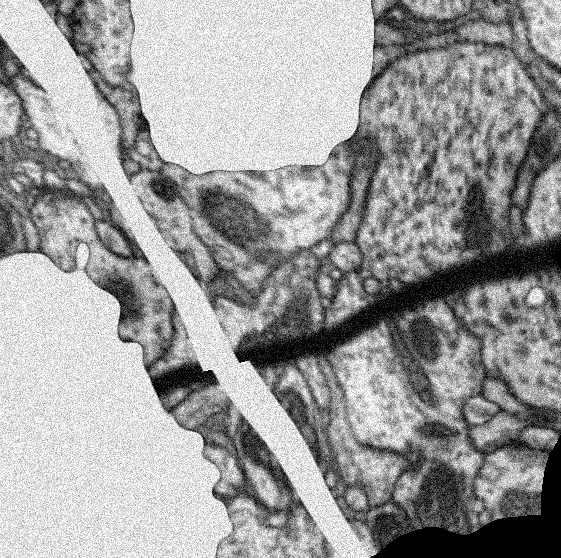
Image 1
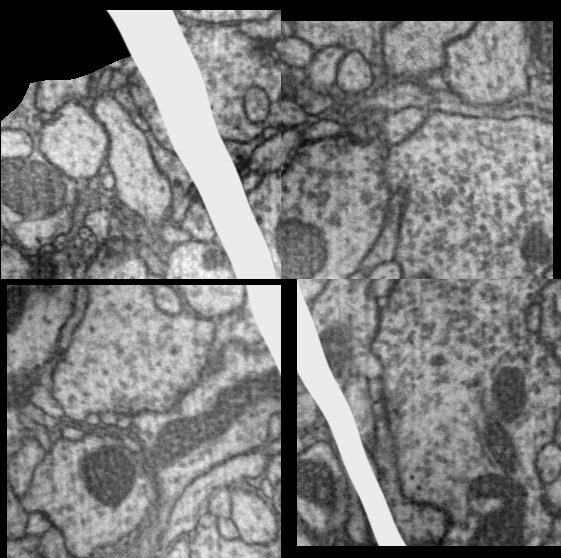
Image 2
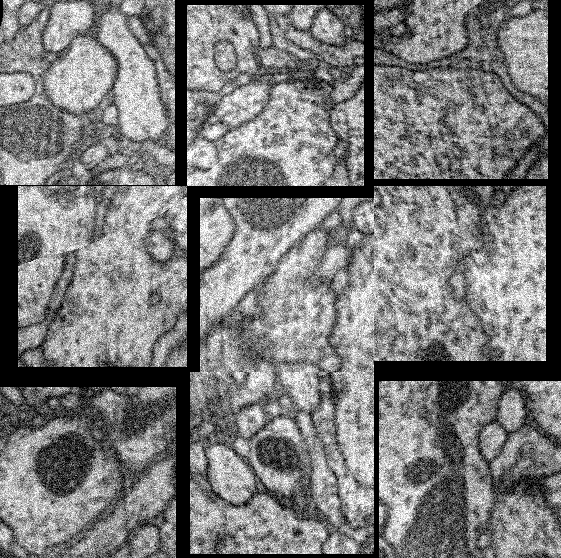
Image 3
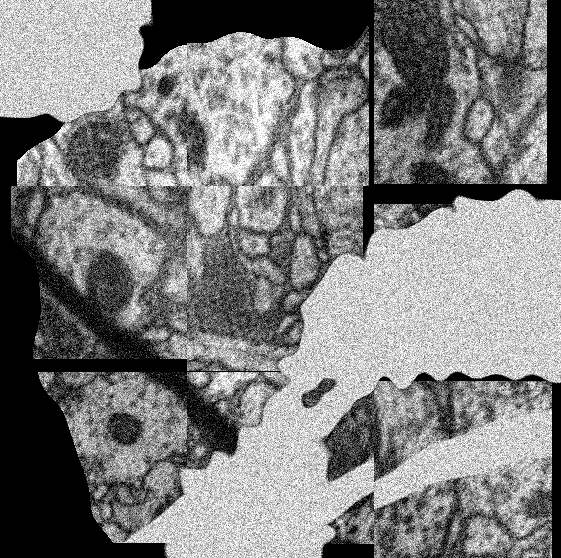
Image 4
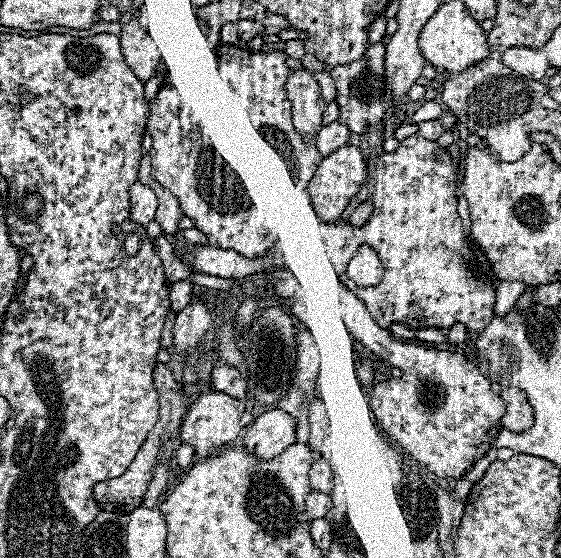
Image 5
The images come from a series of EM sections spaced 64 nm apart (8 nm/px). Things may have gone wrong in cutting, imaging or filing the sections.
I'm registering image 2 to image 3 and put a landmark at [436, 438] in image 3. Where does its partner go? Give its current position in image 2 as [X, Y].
[493, 454]

